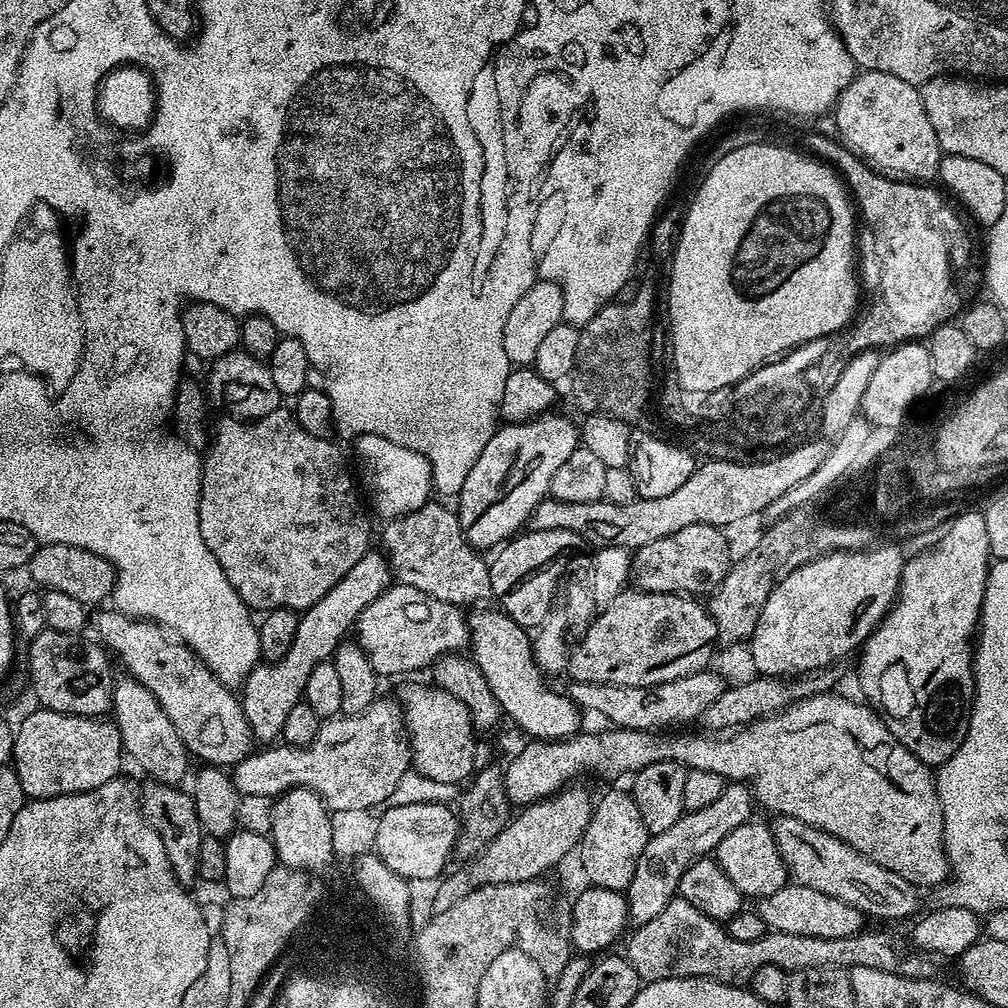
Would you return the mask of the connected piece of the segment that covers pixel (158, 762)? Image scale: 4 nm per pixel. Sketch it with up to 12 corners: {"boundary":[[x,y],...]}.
{"boundary":[[112,685],[127,759],[157,784],[181,783],[190,755],[154,694]]}

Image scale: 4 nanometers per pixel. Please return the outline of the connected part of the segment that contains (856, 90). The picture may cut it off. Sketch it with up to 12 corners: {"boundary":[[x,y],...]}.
{"boundary":[[864,70],[834,105],[839,139],[909,182],[939,173],[917,85]]}

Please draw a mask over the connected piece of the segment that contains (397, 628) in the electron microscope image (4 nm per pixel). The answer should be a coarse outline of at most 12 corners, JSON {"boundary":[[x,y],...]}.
{"boundary":[[396,582],[354,640],[377,677],[467,649],[457,605]]}

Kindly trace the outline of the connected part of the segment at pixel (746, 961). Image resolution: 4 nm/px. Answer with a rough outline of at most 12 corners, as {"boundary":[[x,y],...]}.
{"boundary":[[674,898],[629,935],[641,981],[751,981],[870,966],[933,979],[931,955],[888,932],[844,938],[765,931],[740,942]]}

